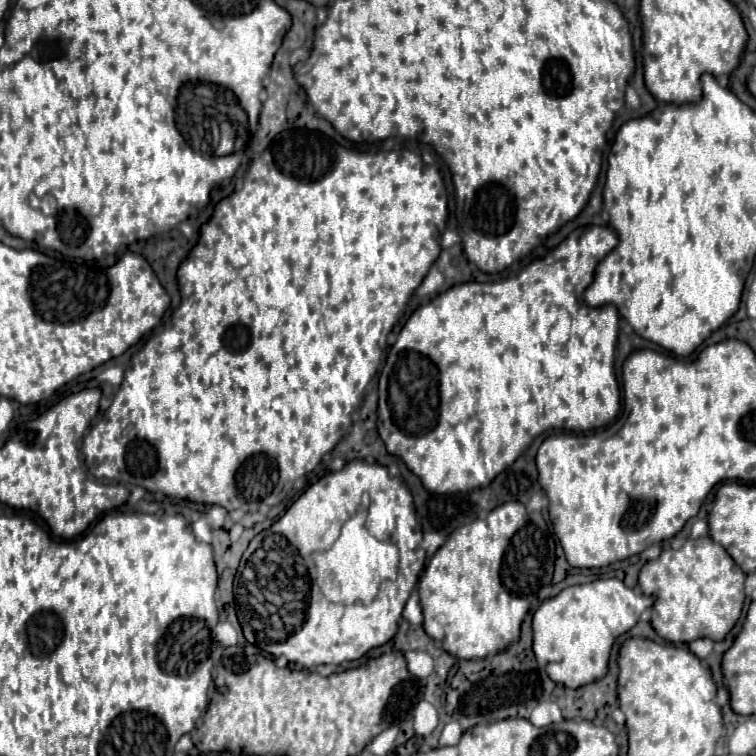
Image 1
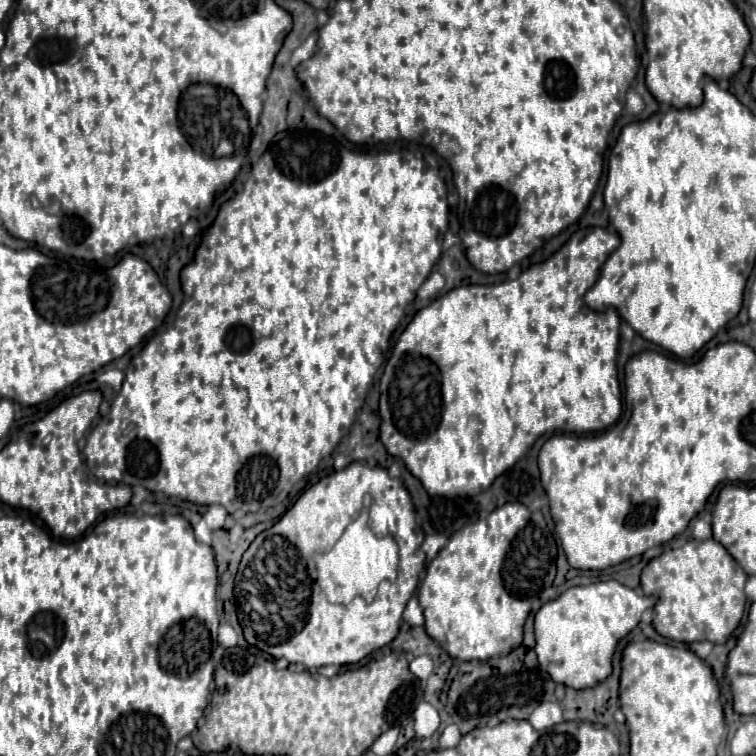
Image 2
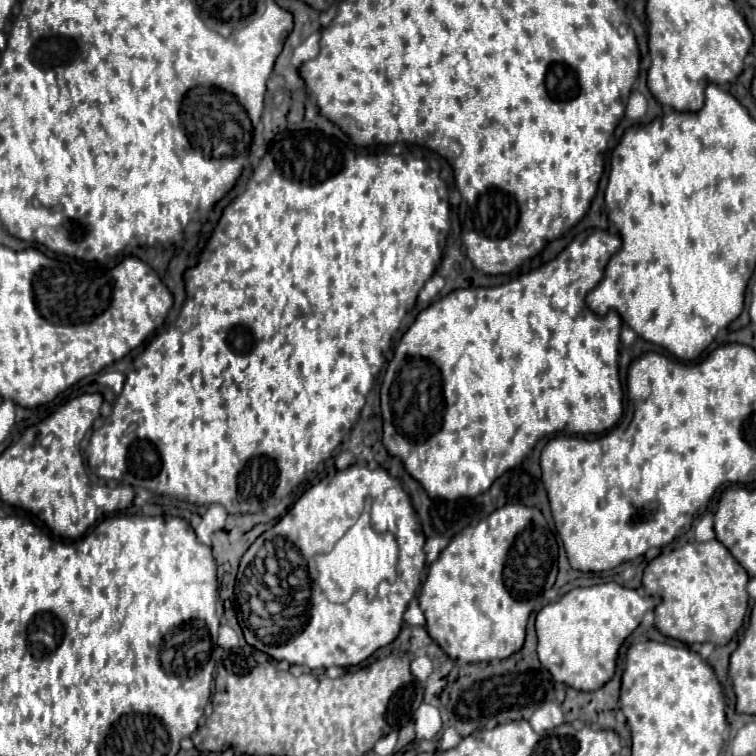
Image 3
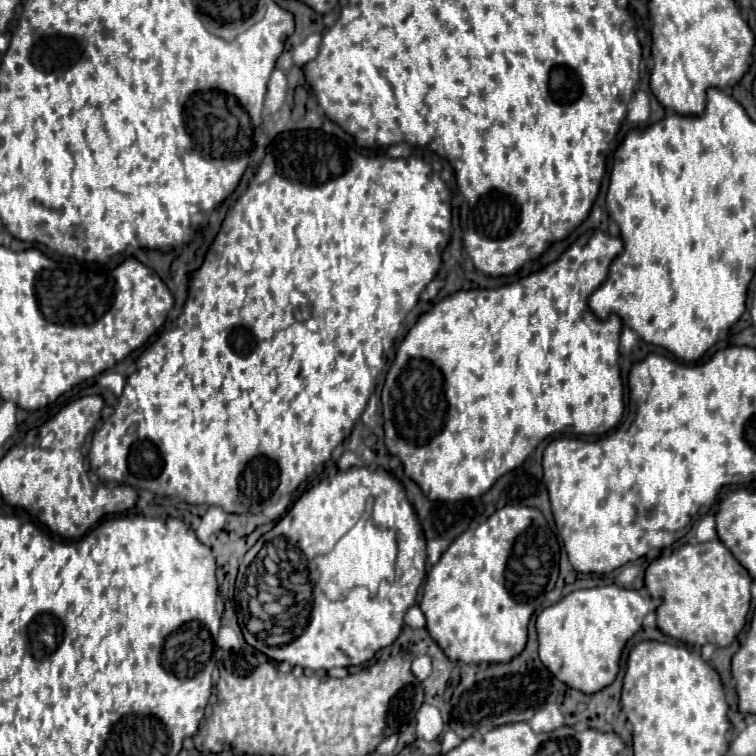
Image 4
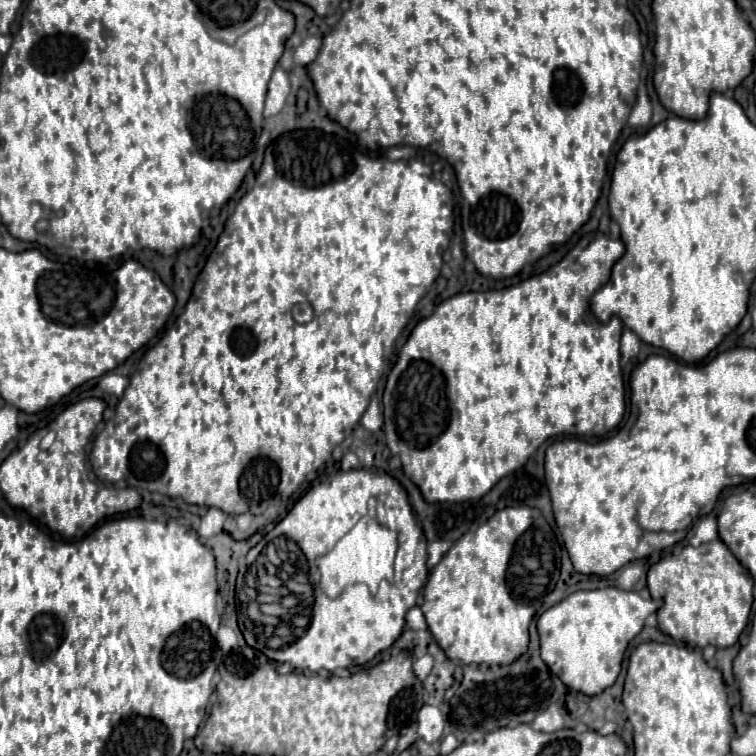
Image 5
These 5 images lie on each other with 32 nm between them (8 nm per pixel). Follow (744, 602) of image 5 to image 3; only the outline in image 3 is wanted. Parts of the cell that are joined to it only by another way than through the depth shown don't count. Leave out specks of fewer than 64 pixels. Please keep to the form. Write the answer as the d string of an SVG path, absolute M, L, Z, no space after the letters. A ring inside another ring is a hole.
M697 518L693 520L694 522L692 522L691 529L686 534L679 537L679 544L677 543L677 541L675 541L675 548L673 542L671 542L670 544L668 544L663 548L665 550L662 551L662 554L660 554L660 556L658 556L656 560L652 560L652 562L650 562L648 566L646 566L642 576L642 587L644 588L645 592L648 595L658 596L662 598L662 602L660 602L660 604L656 606L656 610L654 610L654 612L656 612L656 628L658 628L658 630L660 630L660 632L662 632L664 636L668 636L668 638L674 638L674 640L680 640L680 642L684 642L684 644L688 644L688 646L692 646L692 644L704 644L704 642L710 642L710 644L714 644L714 646L724 646L724 644L728 644L728 642L730 642L730 640L734 638L734 634L736 634L736 632L738 632L738 630L742 628L742 624L744 624L744 616L746 616L746 610L748 610L748 592L746 592L746 586L748 586L748 582L750 582L750 576L748 576L748 572L744 572L744 568L742 568L740 564L736 564L736 560L734 560L734 556L732 556L732 554L728 552L728 548L724 548L724 544L720 544L718 540L710 540L710 542L698 542L698 540L696 540L696 534L694 534L695 536L693 535L694 527L695 527L694 532L696 532L696 526L694 526L696 519Z

